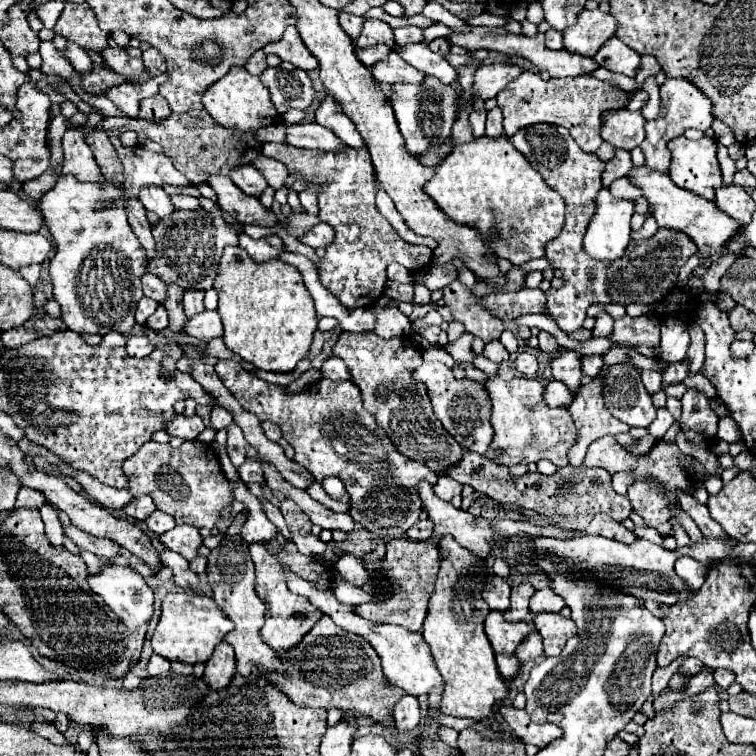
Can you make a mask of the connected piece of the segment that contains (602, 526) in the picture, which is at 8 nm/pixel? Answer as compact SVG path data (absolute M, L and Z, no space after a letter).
M596 515L590 521L590 525L586 527L586 531L592 533L592 535L602 535L602 537L608 537L608 539L616 539L620 543L636 541L636 535L632 531L628 531L622 523L612 521L608 515Z

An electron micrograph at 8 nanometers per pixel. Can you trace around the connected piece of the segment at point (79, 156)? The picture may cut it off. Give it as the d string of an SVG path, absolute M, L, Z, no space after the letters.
M74 125L68 127L68 131L62 137L62 149L64 149L62 173L72 173L80 181L104 181L100 177L100 167L78 127Z

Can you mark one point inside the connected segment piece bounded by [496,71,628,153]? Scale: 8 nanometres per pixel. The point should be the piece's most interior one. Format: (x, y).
(577, 102)

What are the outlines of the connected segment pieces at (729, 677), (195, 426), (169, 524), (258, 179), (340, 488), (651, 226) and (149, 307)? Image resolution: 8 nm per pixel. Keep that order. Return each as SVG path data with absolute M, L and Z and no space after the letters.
M716 669L714 671L714 681L716 681L716 685L728 689L736 679L734 679L734 675L728 669Z
M176 413L172 417L172 423L166 425L168 435L176 435L176 437L182 437L186 441L196 439L200 431L204 431L204 423L202 423L202 419L198 415L186 417L184 413Z
M156 509L156 511L146 519L146 525L148 525L148 529L150 529L150 531L154 531L154 533L162 535L162 533L166 533L166 531L174 529L176 521L172 519L172 515L164 515L162 511L158 511L158 509Z
M244 165L232 171L230 179L246 193L252 197L260 197L264 193L264 189L268 187L268 181L264 181L264 175L258 173L258 169L254 169L254 165Z
M326 477L322 481L322 487L324 491L334 499L334 501L340 501L340 503L348 503L350 497L348 497L348 491L344 489L344 483L338 479L338 477Z
M650 215L650 217L644 221L644 225L642 225L640 231L632 231L632 239L648 239L648 237L652 237L656 231L658 231L656 219Z
M142 297L140 301L138 301L138 309L136 309L136 323L138 325L144 325L146 323L146 319L156 311L156 301L152 301L152 299L148 299L148 297Z

